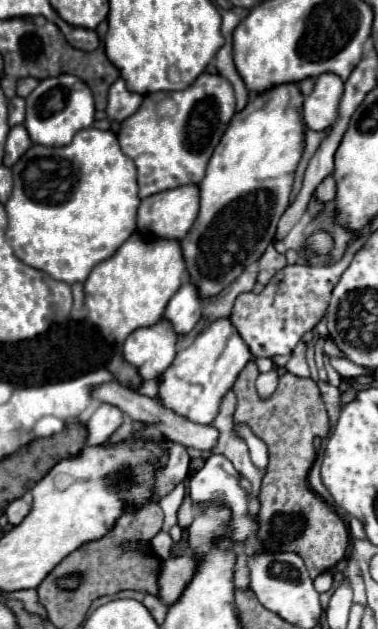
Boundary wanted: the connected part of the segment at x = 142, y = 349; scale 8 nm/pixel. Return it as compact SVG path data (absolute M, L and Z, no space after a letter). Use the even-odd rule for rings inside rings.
M166 319L152 327L136 329L122 345L124 359L138 369L142 379L138 393L156 397L158 381L176 355L176 335Z

